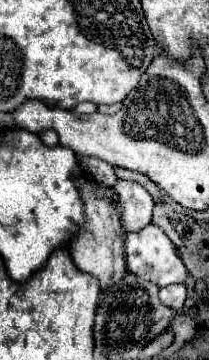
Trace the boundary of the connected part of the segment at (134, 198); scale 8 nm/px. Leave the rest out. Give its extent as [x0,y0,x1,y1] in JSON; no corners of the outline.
[113,180,153,232]

